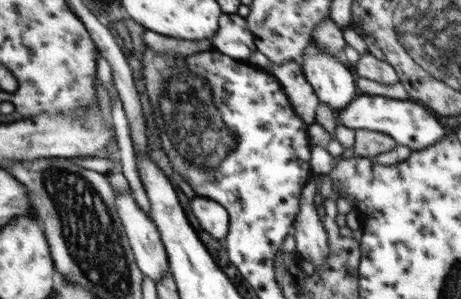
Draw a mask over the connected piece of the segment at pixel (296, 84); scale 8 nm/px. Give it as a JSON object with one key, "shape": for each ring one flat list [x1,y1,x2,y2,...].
{"shape":[[256,51,247,62,257,69,268,70,281,83,293,110,304,123,309,125,316,121,316,107,321,101,305,78,302,61,290,60,276,65,268,60,266,55]]}

